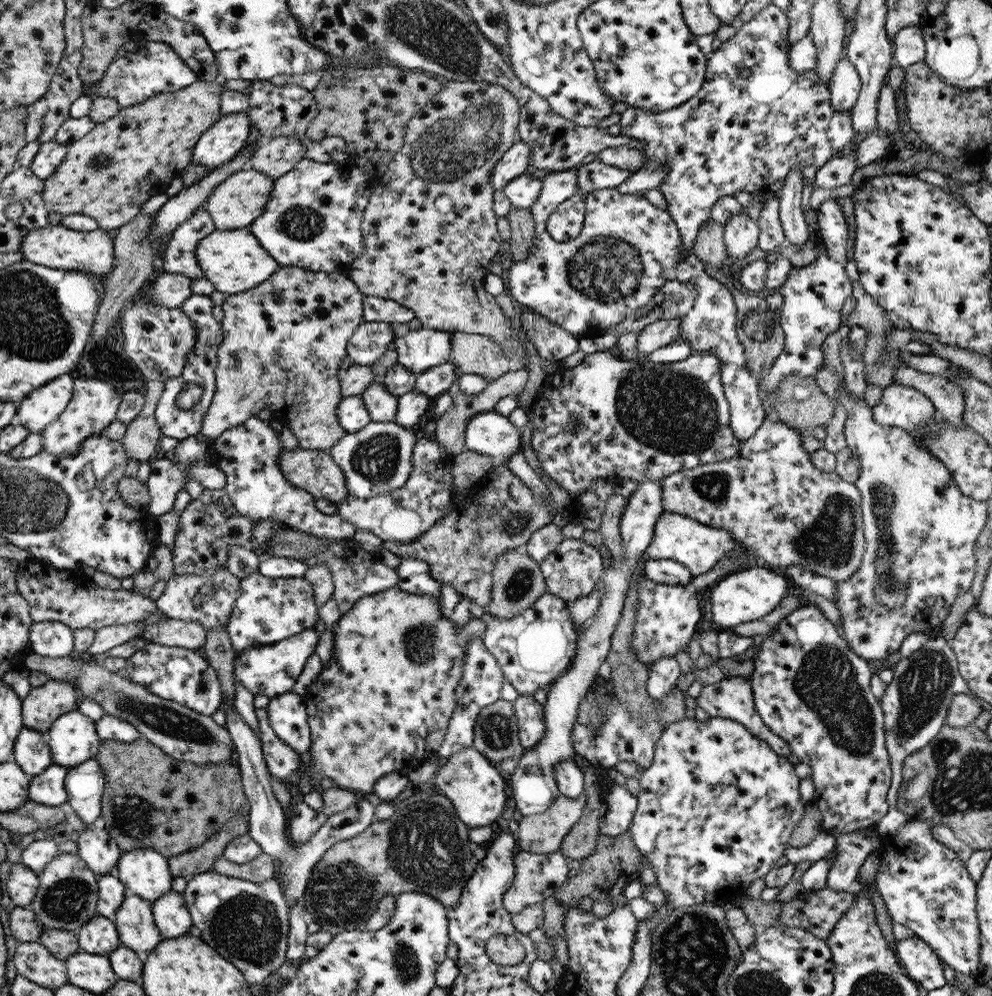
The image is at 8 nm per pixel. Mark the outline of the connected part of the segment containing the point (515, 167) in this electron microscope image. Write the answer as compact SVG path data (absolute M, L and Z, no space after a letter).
M518 138L512 146L504 153L504 156L496 163L492 171L492 186L495 191L502 191L504 186L520 176L530 164L532 150L530 146Z

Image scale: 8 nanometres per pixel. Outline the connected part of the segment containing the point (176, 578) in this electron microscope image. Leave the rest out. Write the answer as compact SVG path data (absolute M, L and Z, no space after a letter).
M224 565L217 566L212 574L207 574L206 576L197 576L196 574L173 575L167 580L166 588L155 604L156 610L160 609L165 616L168 616L168 619L194 620L194 622L202 624L204 630L208 632L212 628L214 630L220 630L220 628L224 630L228 626L228 618L232 616L234 604L240 596L241 579L229 572L227 566Z

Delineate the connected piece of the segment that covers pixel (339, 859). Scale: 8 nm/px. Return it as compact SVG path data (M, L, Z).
M442 792L398 810L388 820L372 822L361 835L334 844L317 863L301 901L309 921L319 924L322 931L334 937L364 928L384 896L398 896L406 892L428 894L447 910L457 908L462 888L479 863L470 850L468 832L469 826L460 820L452 801Z

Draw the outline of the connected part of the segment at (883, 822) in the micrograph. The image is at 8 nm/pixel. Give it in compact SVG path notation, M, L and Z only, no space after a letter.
M944 637L930 638L916 652L891 665L893 679L887 684L883 698L879 701L884 711L884 731L886 731L886 749L890 755L892 771L890 790L886 801L888 812L878 822L878 832L882 838L894 836L895 832L908 822L908 818L897 808L900 788L904 783L902 768L906 756L926 746L945 725L948 708L956 694L974 693L968 683L960 676L956 654Z

